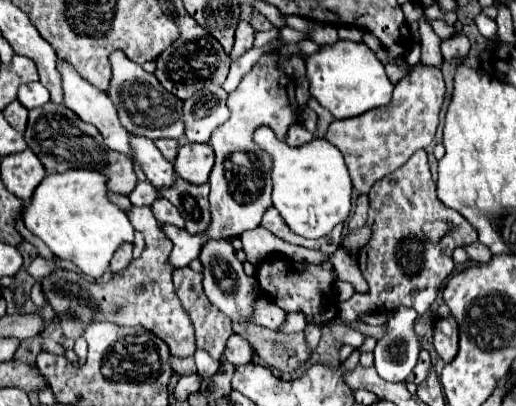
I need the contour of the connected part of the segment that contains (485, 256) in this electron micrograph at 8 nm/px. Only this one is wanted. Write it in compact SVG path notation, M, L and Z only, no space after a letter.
M474 242L474 244L466 246L464 250L470 254L470 258L472 258L474 262L480 262L480 264L488 264L488 262L492 260L492 252L490 252L490 250L488 250L484 244L480 244L480 242Z

